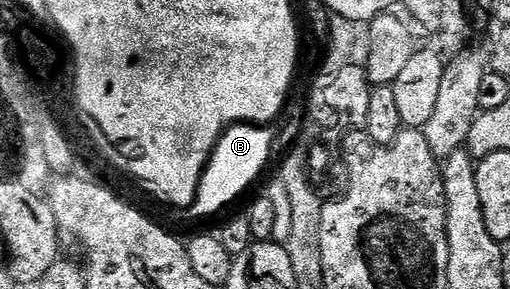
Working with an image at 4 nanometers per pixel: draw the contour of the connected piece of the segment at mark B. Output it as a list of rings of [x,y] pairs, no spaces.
[[[232,118],[232,122],[224,122],[216,131],[212,146],[208,146],[208,158],[200,166],[200,178],[196,178],[192,198],[183,209],[204,218],[230,205],[263,172],[272,154],[273,126],[269,119]]]

